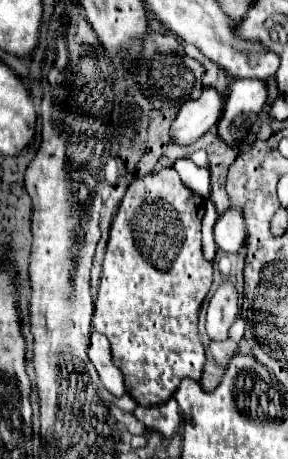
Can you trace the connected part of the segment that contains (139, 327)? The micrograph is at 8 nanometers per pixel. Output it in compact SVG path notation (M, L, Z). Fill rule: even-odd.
M172 168L136 178L112 220L108 248L102 264L102 278L92 330L102 332L112 346L112 360L124 374L126 392L144 408L164 404L178 388L182 378L200 380L204 366L204 346L198 336L198 310L212 286L212 264L204 260L200 248L200 222L204 216L204 200L190 192ZM170 222L182 224L180 236L166 232Z

